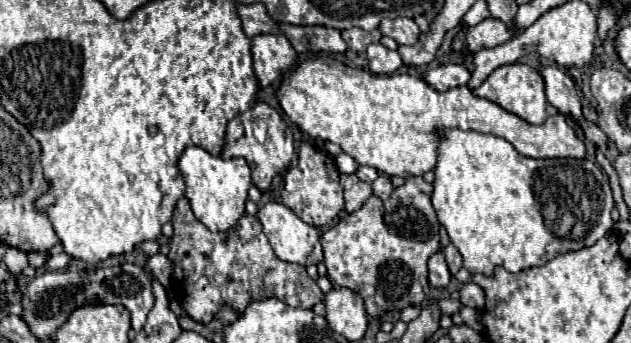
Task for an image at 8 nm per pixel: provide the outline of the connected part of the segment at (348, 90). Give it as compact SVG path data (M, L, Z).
M319 55L315 59L307 59L293 71L291 77L287 77L279 89L279 103L285 111L285 115L299 125L301 131L309 133L313 139L333 141L341 145L341 149L351 155L359 165L375 167L389 177L399 175L403 179L409 179L413 175L423 175L431 171L437 165L437 147L439 137L437 129L471 129L479 133L493 133L497 137L505 137L521 155L533 157L533 159L549 159L549 157L573 157L583 159L585 157L585 143L575 135L573 127L569 125L567 117L563 113L555 113L545 119L541 125L531 125L525 119L517 117L515 113L505 111L497 103L489 99L481 99L473 95L473 91L463 85L447 91L435 91L429 87L429 83L421 77L409 75L409 73L393 73L393 75L375 75L367 69L353 69L329 55Z

